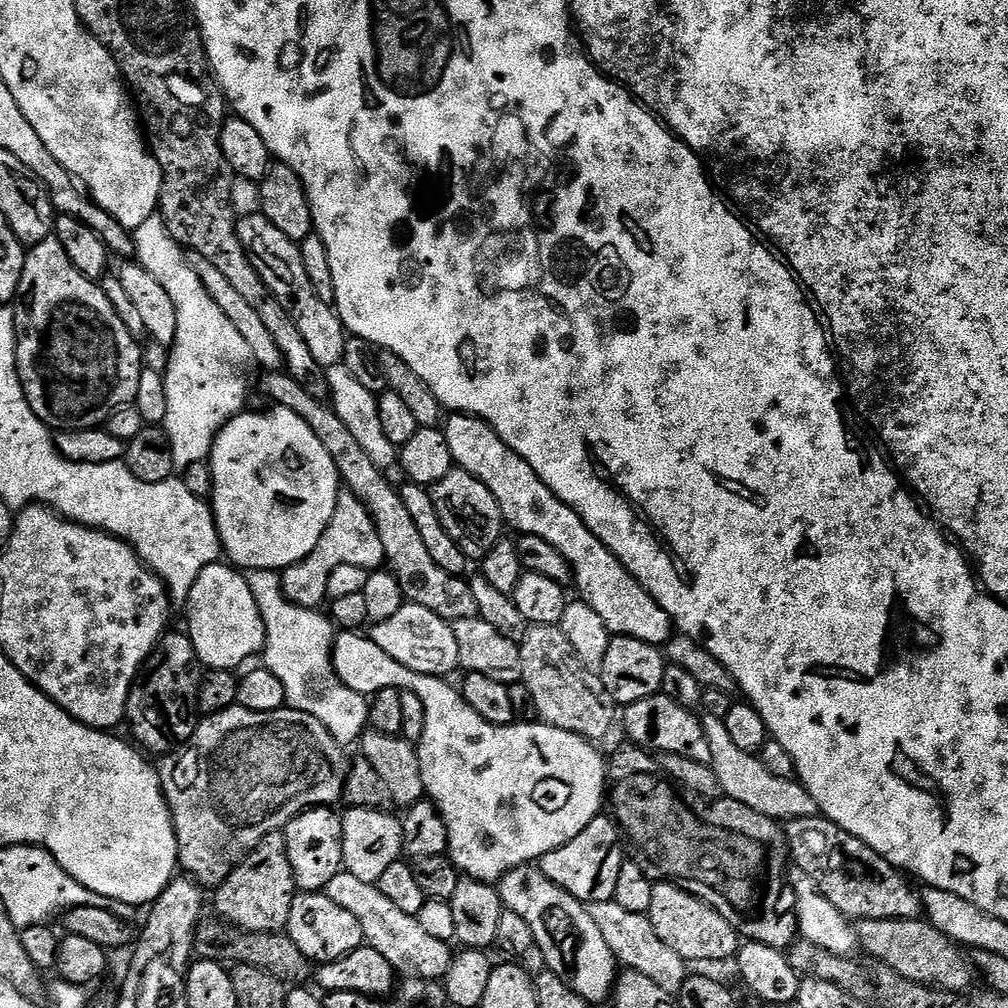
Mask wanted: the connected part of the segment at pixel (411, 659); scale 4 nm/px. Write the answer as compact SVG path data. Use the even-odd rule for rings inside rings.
M406 602L400 607L398 614L373 623L371 628L370 639L373 642L382 646L382 650L386 650L386 654L390 654L394 662L418 674L448 678L452 671L460 668L458 638L454 638L452 624L434 614L434 610L426 610L426 606Z

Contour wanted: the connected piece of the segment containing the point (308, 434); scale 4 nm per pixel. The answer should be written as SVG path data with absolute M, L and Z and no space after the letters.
M276 406L271 410L273 412L251 412L251 410L248 410L228 421L228 425L216 436L210 457L213 476L210 503L212 513L216 519L216 529L220 535L220 547L223 555L225 557L229 556L227 559L240 570L250 568L283 570L302 562L302 558L309 556L314 550L314 546L318 546L318 538L322 538L326 526L330 526L330 518L334 518L336 503L342 491L340 471L334 466L334 458L330 458L330 454L326 454L326 446L322 446L322 442L318 442L314 430L310 430L310 426L306 422L302 422L302 418L298 418L298 414L294 414L289 408Z

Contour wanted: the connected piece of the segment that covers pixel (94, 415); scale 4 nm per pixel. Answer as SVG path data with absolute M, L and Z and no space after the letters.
M55 234L47 236L42 242L31 245L27 249L24 258L24 269L22 270L22 282L18 286L18 294L14 301L14 315L16 318L16 369L18 378L22 382L22 390L26 394L26 402L30 402L30 410L38 414L43 424L49 429L69 432L70 430L86 430L87 428L98 428L107 425L108 419L118 411L119 408L126 408L135 405L138 394L138 378L142 371L142 348L136 343L126 326L122 324L114 306L110 304L109 298L100 289L99 283L86 278L70 262L66 250L62 250L62 242L58 242Z

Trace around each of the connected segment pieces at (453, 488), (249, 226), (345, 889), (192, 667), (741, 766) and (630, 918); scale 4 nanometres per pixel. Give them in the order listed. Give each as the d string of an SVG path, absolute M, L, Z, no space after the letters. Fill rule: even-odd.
M459 466L453 467L452 472L442 478L442 482L431 485L430 491L434 510L442 526L446 526L446 534L450 534L454 542L458 542L469 561L484 560L486 554L490 554L490 550L494 550L494 546L502 539L503 532L500 531L505 531L506 528L504 515L494 494L490 494L490 490L486 490L486 486L482 486L482 482L474 478L474 474Z
M244 214L239 217L238 227L240 240L244 249L248 252L250 262L254 270L266 282L266 286L286 306L286 314L294 318L294 326L306 338L306 346L310 346L310 354L314 354L314 362L318 362L323 368L334 366L343 361L344 342L346 329L340 321L340 313L333 305L322 302L318 294L314 294L314 286L310 286L310 278L306 278L306 266L302 266L302 254L297 241L286 238L274 222L270 222L263 214Z
M341 870L328 883L326 894L330 902L338 902L342 910L350 910L350 914L358 918L364 944L378 950L378 954L382 954L382 958L386 958L386 962L390 962L397 973L409 972L416 976L412 978L419 978L424 982L439 981L447 974L454 955L453 949L448 949L451 948L449 941L433 938L428 931L422 930L415 916L402 914L402 910L398 910L398 906L394 906L394 902L390 902L390 898L386 898L386 894L382 894L377 885L358 882L354 874Z
M165 631L161 636L154 651L148 655L148 660L141 668L128 695L126 724L127 727L132 727L131 739L149 753L150 751L160 752L159 754L175 753L177 749L187 744L194 734L198 717L201 715L200 659L196 656L192 639L183 631L172 631Z
M705 715L703 722L706 742L710 742L711 766L714 774L718 774L720 791L727 799L742 802L750 806L750 810L758 810L758 814L766 814L777 822L791 822L798 818L811 820L817 815L814 798L810 798L799 779L774 778L774 774L770 774L770 770L762 766L759 755L738 750L738 746L730 738L730 733L726 731L723 720Z
M615 900L589 904L587 910L590 918L594 918L598 930L602 930L602 938L606 938L606 946L610 946L617 961L625 969L646 974L646 978L658 982L662 990L679 994L684 981L690 975L689 965L678 954L674 954L674 950L670 950L670 946L666 946L666 942L662 942L658 934L654 934L654 926L649 922L647 915L622 910L622 906L618 906Z

